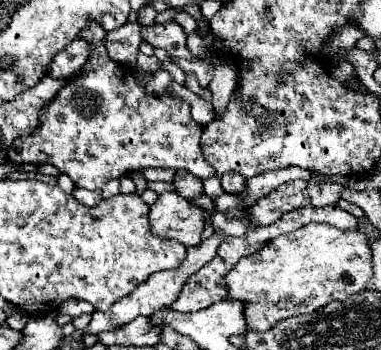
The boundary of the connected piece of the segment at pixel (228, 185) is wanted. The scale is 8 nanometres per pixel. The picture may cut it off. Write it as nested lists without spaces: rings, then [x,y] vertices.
[[[225,173],[221,177],[221,187],[225,189],[225,193],[239,193],[245,187],[245,179],[237,173]]]

